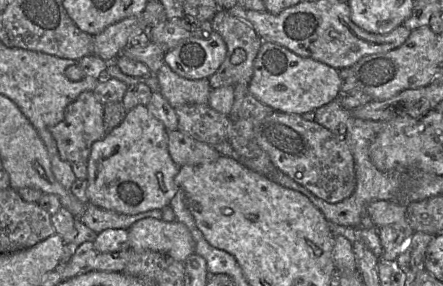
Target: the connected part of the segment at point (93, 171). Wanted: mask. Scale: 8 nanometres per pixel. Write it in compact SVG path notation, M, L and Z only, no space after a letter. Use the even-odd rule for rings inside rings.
M146 106L128 111L117 127L92 144L86 164L89 203L128 215L168 206L179 190L175 183L179 166L170 157L167 132Z

